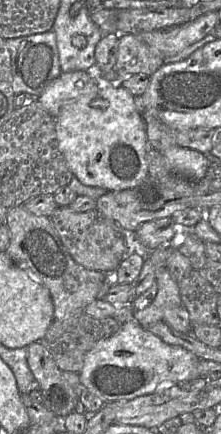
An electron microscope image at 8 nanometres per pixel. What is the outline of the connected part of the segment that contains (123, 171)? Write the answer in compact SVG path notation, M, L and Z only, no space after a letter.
M98 78L97 93L85 93L66 102L55 122L59 150L70 171L83 185L121 191L137 186L148 176L146 152L150 147L145 122L139 113L137 97L122 85L112 86Z

